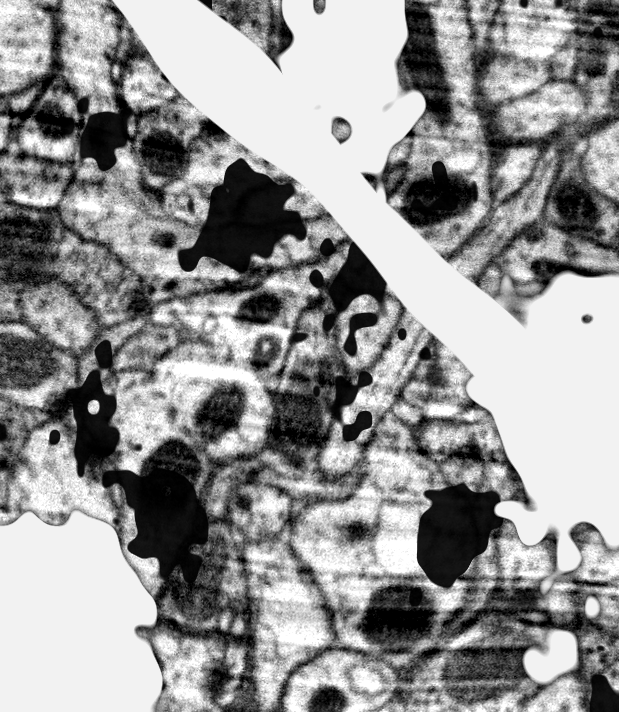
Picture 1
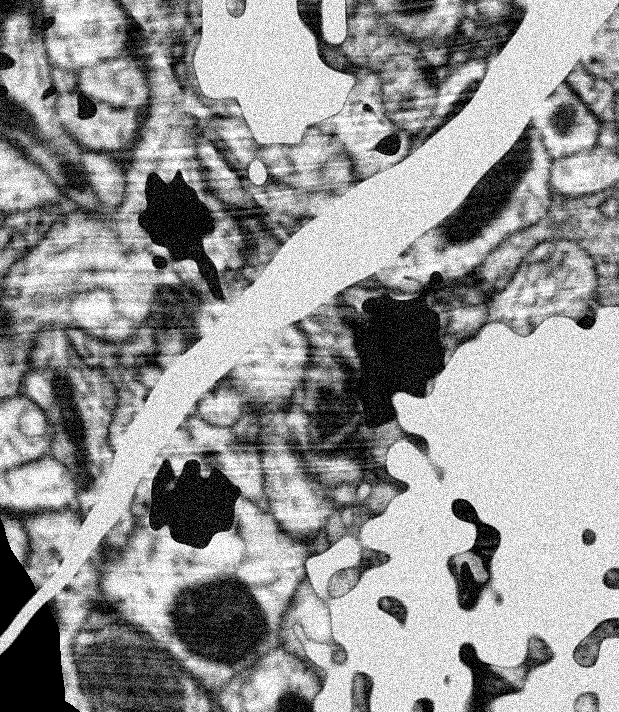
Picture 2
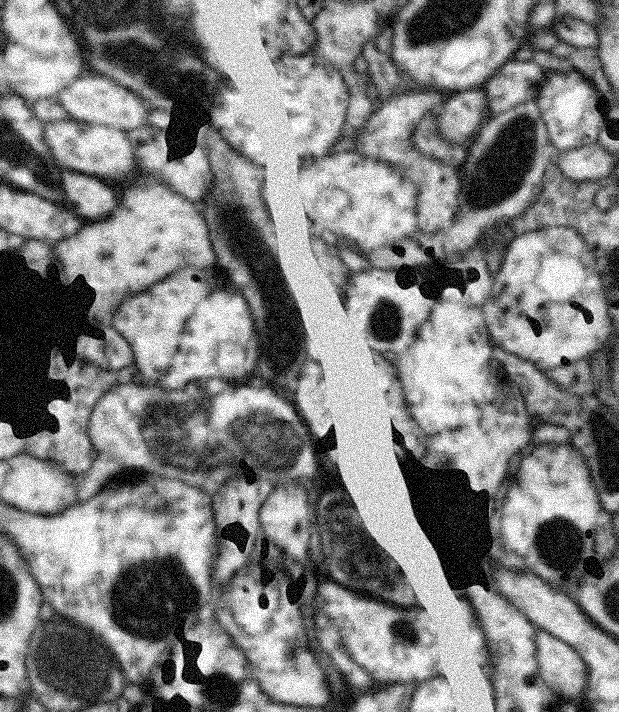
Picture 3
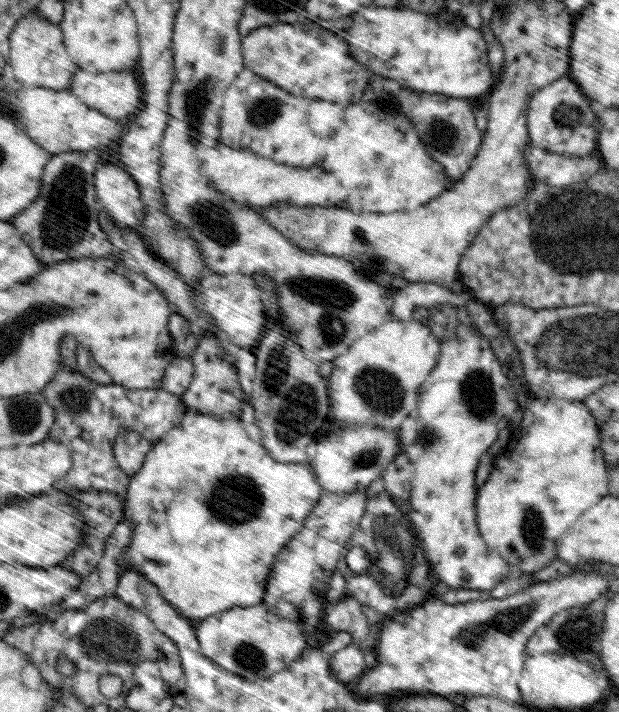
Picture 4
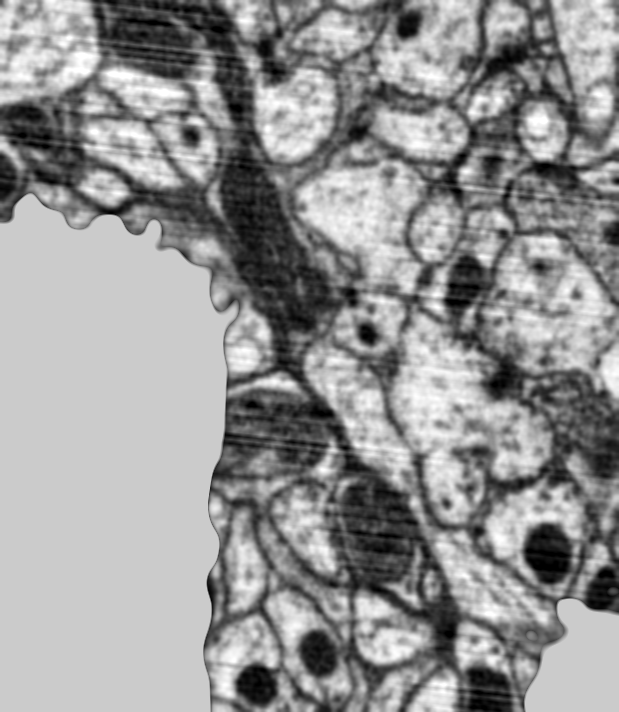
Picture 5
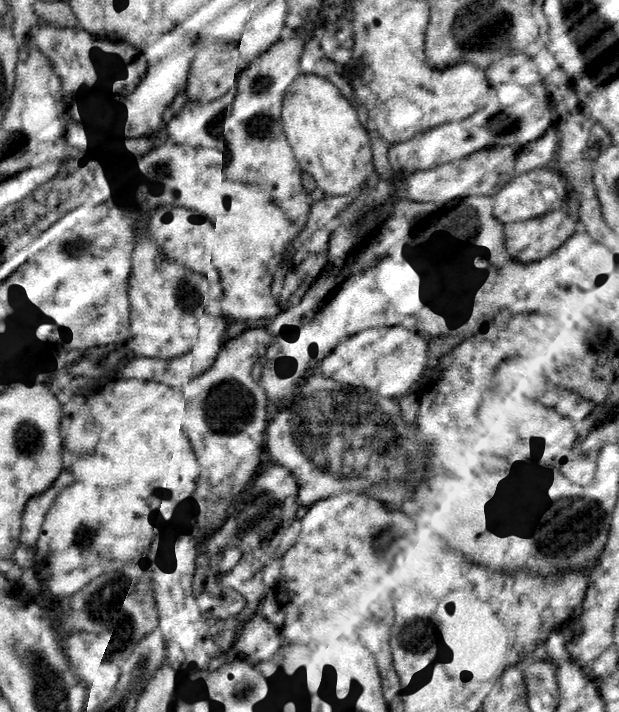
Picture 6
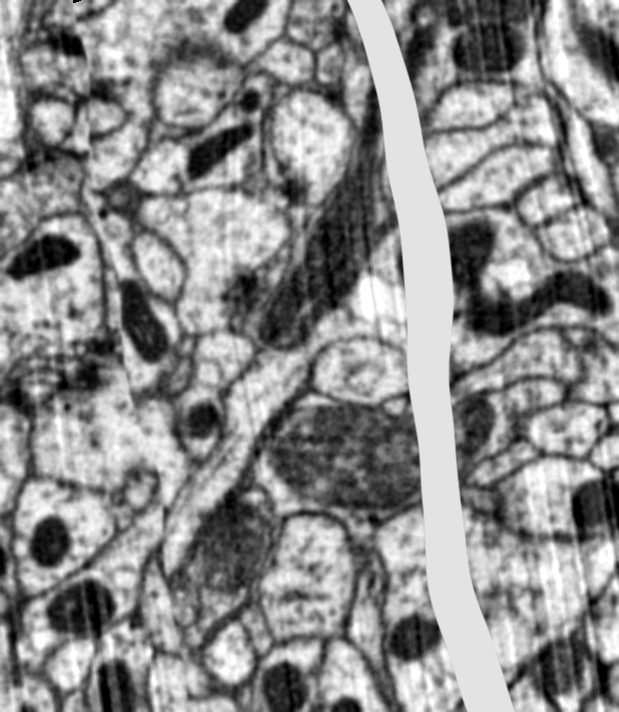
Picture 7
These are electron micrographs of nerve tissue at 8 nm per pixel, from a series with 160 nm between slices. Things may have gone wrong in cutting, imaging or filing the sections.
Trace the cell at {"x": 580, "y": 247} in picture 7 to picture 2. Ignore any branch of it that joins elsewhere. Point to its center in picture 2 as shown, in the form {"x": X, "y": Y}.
{"x": 1, "y": 176}

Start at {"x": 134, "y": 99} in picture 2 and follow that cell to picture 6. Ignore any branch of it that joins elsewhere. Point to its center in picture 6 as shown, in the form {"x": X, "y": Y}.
{"x": 388, "y": 71}

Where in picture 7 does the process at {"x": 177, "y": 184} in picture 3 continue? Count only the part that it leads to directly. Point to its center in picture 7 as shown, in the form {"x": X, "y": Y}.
{"x": 444, "y": 157}

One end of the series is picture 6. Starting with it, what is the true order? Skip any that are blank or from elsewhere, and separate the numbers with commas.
6, 7, 5, 3, 2, 1, 4

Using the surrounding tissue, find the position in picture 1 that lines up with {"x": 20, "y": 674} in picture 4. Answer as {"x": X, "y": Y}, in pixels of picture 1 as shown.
{"x": 586, "y": 687}

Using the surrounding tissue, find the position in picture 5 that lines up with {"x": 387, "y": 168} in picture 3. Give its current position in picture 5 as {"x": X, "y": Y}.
{"x": 376, "y": 172}

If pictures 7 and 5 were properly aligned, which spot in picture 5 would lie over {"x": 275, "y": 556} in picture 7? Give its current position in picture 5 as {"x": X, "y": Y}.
{"x": 326, "y": 533}

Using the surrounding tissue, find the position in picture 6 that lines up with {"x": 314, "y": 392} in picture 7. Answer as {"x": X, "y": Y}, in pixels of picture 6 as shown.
{"x": 337, "y": 376}

